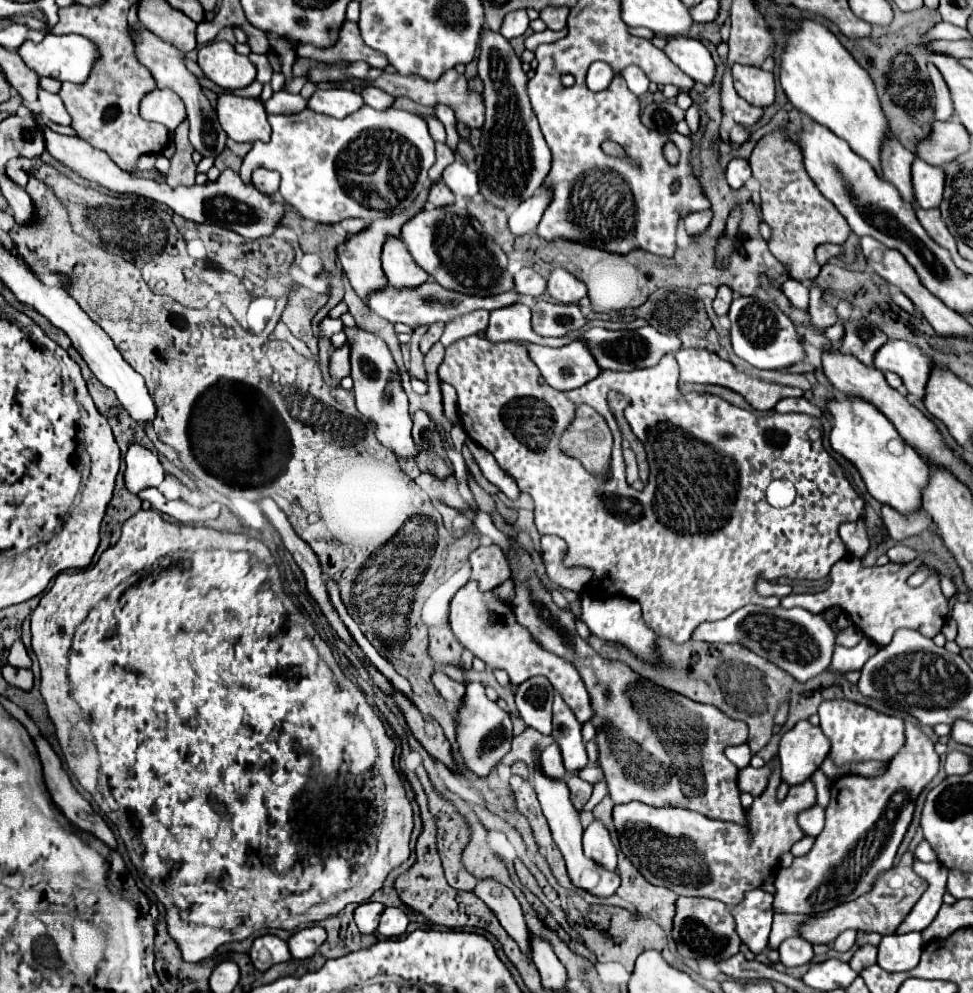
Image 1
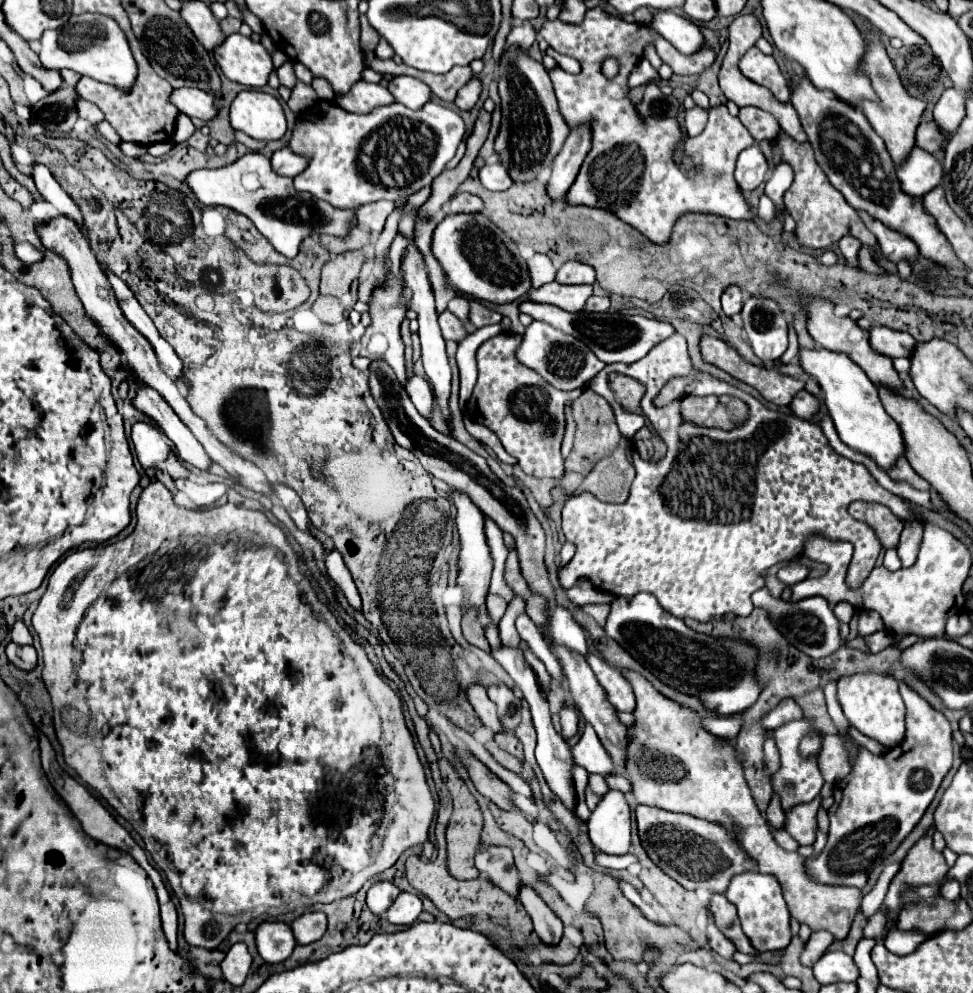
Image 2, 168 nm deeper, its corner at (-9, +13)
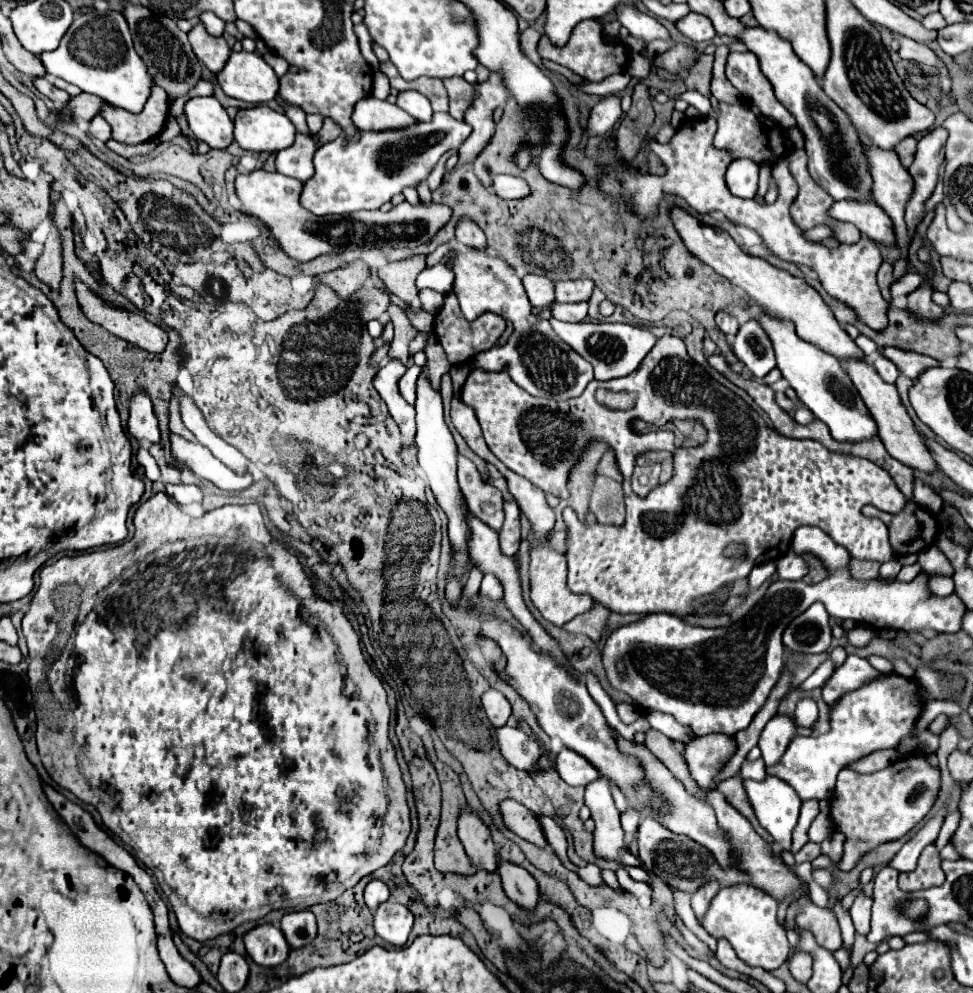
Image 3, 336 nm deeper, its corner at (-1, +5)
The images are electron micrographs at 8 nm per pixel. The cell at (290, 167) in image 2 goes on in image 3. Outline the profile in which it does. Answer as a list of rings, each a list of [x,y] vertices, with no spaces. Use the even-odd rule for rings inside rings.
[[[296,132],[294,144],[276,154],[276,172],[296,178],[300,182],[308,180],[314,174],[314,164],[312,164],[314,152],[316,152],[314,138]]]

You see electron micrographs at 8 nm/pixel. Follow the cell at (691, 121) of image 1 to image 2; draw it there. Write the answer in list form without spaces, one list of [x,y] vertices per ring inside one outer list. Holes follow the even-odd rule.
[[[695,106],[685,111],[684,119],[686,132],[689,137],[694,137],[704,130],[708,121],[708,111]]]

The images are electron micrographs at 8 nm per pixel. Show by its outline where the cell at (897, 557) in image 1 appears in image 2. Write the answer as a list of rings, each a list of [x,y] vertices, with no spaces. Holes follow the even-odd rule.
[[[906,522],[906,528],[900,536],[900,544],[896,548],[904,568],[908,568],[916,562],[920,540],[922,540],[922,522]]]

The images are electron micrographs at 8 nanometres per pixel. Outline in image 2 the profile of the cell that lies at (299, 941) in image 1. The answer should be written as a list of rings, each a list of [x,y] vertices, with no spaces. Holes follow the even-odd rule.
[[[306,912],[298,916],[290,926],[298,944],[310,944],[310,942],[320,940],[320,936],[324,936],[326,916],[324,912]]]

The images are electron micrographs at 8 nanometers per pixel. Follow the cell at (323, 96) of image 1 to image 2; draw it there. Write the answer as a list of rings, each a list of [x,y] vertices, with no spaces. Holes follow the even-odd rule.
[[[356,82],[352,92],[348,92],[348,96],[336,96],[336,104],[348,112],[356,112],[356,114],[368,114],[374,108],[380,106],[388,106],[396,102],[394,96],[388,92],[388,88],[380,86],[380,84],[370,84],[370,82]]]

